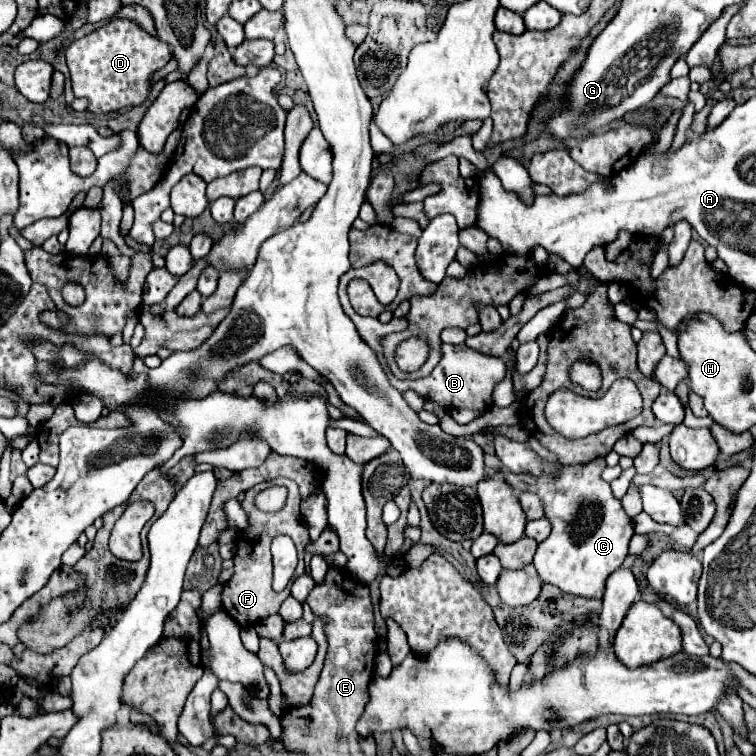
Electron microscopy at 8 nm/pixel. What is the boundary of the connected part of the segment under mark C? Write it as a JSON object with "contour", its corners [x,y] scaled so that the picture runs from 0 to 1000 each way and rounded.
{"contour":[[[642,603],[642,619],[665,624],[668,638],[687,651],[710,653],[721,672],[721,685],[729,690],[729,706],[708,730],[705,746],[718,770],[726,770],[758,788],[798,791],[800,762],[816,754],[829,730],[837,709],[835,685],[821,672],[821,664],[808,653],[806,640],[795,632],[800,622],[800,603],[787,603],[782,614],[739,614],[718,608],[718,630],[697,630],[671,624],[657,603]]]}

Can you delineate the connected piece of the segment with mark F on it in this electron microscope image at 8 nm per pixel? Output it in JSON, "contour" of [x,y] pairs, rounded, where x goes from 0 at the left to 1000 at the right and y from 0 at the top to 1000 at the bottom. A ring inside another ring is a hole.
{"contour":[[[365,632],[357,638],[347,638],[324,652],[324,661],[319,664],[319,672],[324,675],[324,680],[329,683],[329,696],[324,701],[316,704],[316,712],[311,712],[311,722],[313,730],[308,735],[308,762],[300,772],[295,772],[295,802],[298,810],[316,825],[316,828],[329,828],[329,825],[340,825],[343,820],[348,820],[348,815],[358,815],[369,810],[369,802],[374,799],[374,794],[382,788],[385,780],[385,770],[380,772],[380,778],[374,783],[364,783],[358,778],[361,770],[361,741],[358,741],[358,714],[364,706],[382,706],[393,722],[396,730],[396,749],[390,754],[388,767],[403,757],[403,746],[401,746],[401,730],[403,722],[411,717],[409,712],[409,698],[403,696],[403,690],[398,690],[398,656],[396,656],[396,646],[393,640],[382,632]],[[353,640],[380,643],[382,653],[380,653],[380,669],[374,677],[366,680],[345,680],[337,672],[337,656],[353,646]]]}

